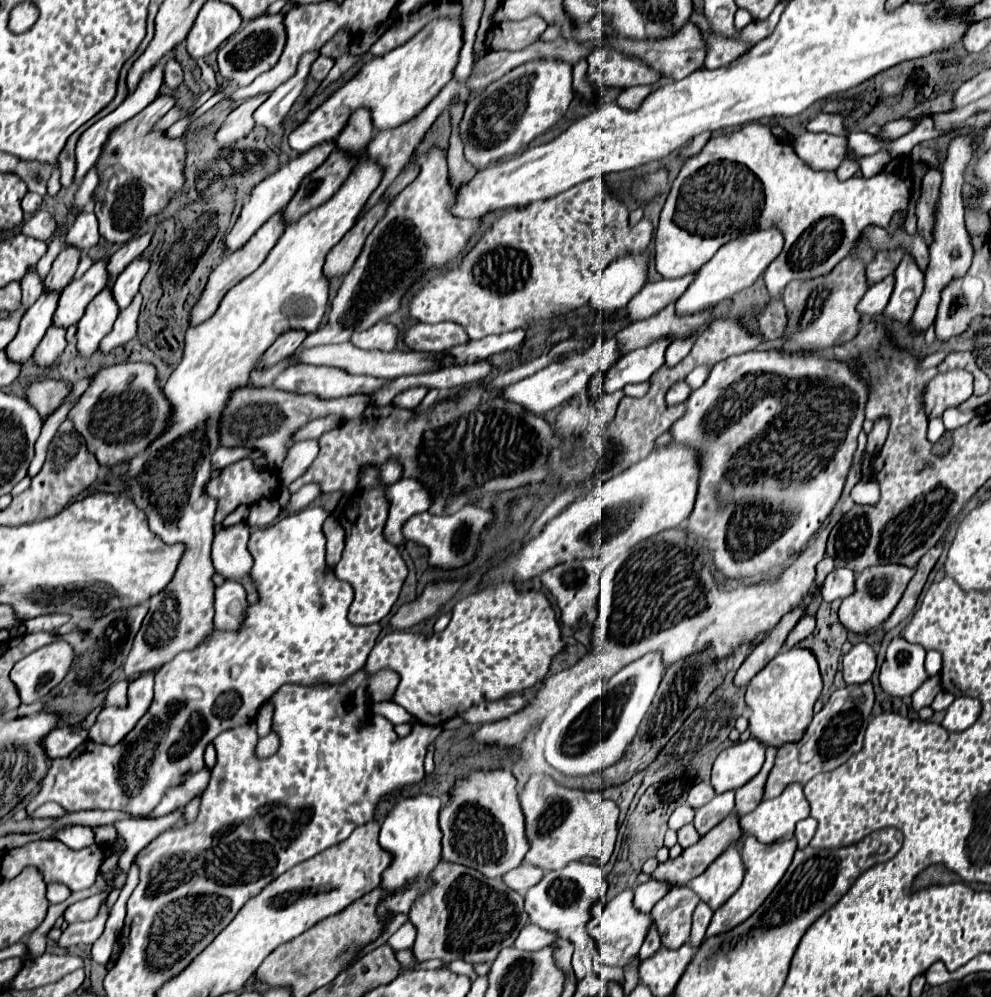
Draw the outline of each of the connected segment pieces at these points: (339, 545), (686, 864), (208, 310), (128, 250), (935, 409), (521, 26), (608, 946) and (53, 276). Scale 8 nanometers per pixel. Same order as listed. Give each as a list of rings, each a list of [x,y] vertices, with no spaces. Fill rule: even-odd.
[[[329,516],[323,522],[323,534],[327,538],[327,556],[325,556],[327,568],[333,570],[333,566],[339,562],[342,556],[345,546],[345,532],[339,526],[339,522],[333,516]]]
[[[731,812],[727,820],[707,832],[697,844],[683,850],[679,858],[659,864],[653,872],[653,878],[667,880],[671,884],[687,884],[691,878],[703,874],[707,866],[715,862],[741,836],[743,832],[739,828],[739,816],[737,812]]]
[[[281,210],[281,212],[277,212],[277,216],[271,216],[271,220],[267,220],[267,224],[263,224],[263,228],[259,228],[259,232],[255,232],[255,236],[251,236],[251,240],[249,240],[243,248],[239,248],[239,252],[227,254],[227,256],[223,258],[223,262],[221,262],[221,264],[215,268],[215,272],[211,274],[211,278],[209,278],[209,282],[207,282],[207,286],[205,286],[205,290],[203,290],[203,294],[201,294],[201,298],[199,298],[199,302],[197,302],[195,308],[191,310],[191,326],[205,322],[205,320],[219,308],[219,302],[223,300],[223,296],[227,294],[227,290],[233,288],[237,282],[241,282],[245,276],[249,276],[253,270],[259,268],[259,264],[265,260],[265,256],[269,254],[269,250],[273,248],[273,244],[275,244],[275,242],[279,240],[279,236],[283,234],[285,224],[287,224],[287,222],[283,220],[283,210]]]
[[[153,230],[145,232],[143,236],[137,236],[137,238],[133,238],[133,240],[125,242],[125,244],[111,256],[111,260],[109,260],[109,264],[107,264],[107,270],[109,270],[109,276],[111,276],[109,286],[113,286],[115,278],[121,274],[121,270],[123,270],[131,260],[135,260],[137,256],[143,254],[143,250],[145,250],[145,248],[149,246],[149,242],[151,242],[151,236],[153,236]]]
[[[965,370],[937,374],[923,390],[923,408],[927,420],[941,418],[947,408],[957,408],[973,394],[973,376]]]
[[[531,16],[521,22],[501,22],[495,26],[491,50],[523,50],[537,42],[545,28],[547,24],[539,16]]]
[[[625,888],[621,894],[617,894],[611,902],[607,902],[605,906],[595,904],[591,910],[591,920],[587,924],[587,932],[589,936],[599,944],[599,954],[601,954],[601,962],[607,966],[619,966],[625,968],[639,952],[653,920],[649,914],[643,914],[639,910],[635,910],[633,906],[633,888]]]
[[[63,246],[59,256],[55,258],[49,274],[47,274],[45,290],[63,290],[73,280],[73,274],[77,270],[79,258],[81,258],[81,250],[79,248]]]

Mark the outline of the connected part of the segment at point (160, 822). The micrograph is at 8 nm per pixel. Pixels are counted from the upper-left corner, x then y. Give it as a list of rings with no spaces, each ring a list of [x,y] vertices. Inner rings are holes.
[[[179,809],[166,816],[151,818],[151,820],[123,818],[113,824],[117,828],[117,834],[125,840],[127,845],[119,857],[118,865],[121,868],[121,873],[114,881],[115,888],[122,888],[125,885],[133,858],[143,849],[143,846],[149,844],[157,834],[172,827],[183,816],[183,813],[184,811]]]

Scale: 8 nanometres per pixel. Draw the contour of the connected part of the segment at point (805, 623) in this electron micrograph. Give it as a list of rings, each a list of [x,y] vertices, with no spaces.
[[[805,614],[803,620],[799,620],[797,626],[791,630],[791,634],[787,636],[787,640],[785,640],[785,648],[793,648],[793,646],[799,644],[801,640],[805,640],[805,638],[813,632],[813,628],[815,628],[815,618],[809,616],[809,614]]]

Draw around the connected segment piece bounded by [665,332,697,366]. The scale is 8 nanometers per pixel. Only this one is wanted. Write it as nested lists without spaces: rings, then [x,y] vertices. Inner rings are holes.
[[[691,332],[691,336],[683,336],[683,340],[673,340],[665,352],[665,360],[667,360],[665,364],[675,366],[681,358],[685,358],[687,352],[693,348],[695,338],[697,338],[697,332]]]

